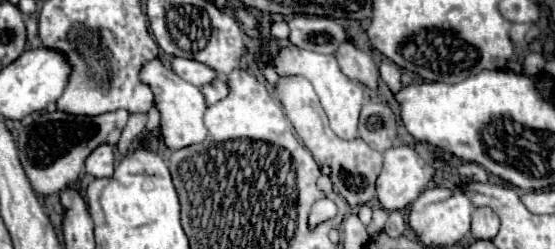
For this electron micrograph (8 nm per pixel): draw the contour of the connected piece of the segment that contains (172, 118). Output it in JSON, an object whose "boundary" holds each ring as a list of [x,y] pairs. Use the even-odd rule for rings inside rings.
{"boundary":[[[159,57],[143,63],[143,67],[139,71],[139,79],[145,85],[149,85],[149,89],[153,91],[155,107],[161,113],[161,125],[159,125],[161,137],[163,137],[165,145],[171,151],[183,149],[183,147],[189,147],[189,145],[195,145],[195,143],[201,143],[207,137],[207,127],[203,123],[203,113],[205,113],[207,105],[205,105],[205,97],[203,97],[199,87],[179,79],[171,69],[167,69],[159,61]]]}

